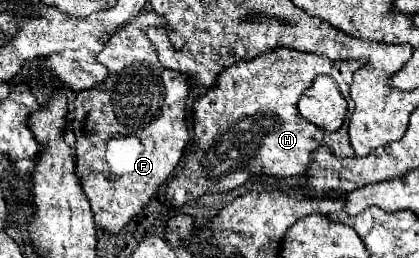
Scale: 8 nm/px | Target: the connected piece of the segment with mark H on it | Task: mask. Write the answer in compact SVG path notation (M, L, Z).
M288 47L272 49L252 61L240 61L236 65L226 67L220 73L218 89L210 89L202 99L194 103L194 143L192 151L186 157L184 167L172 177L166 187L166 201L174 207L182 207L192 199L202 197L204 193L224 193L234 191L244 185L252 173L264 173L268 177L298 177L308 171L312 163L312 153L318 147L328 147L336 157L354 157L348 127L340 127L340 131L322 131L316 125L300 119L298 113L298 99L304 89L312 83L316 75L344 75L344 85L352 83L354 71L364 67L362 59L348 59L348 61L330 61L326 57L304 53Z

